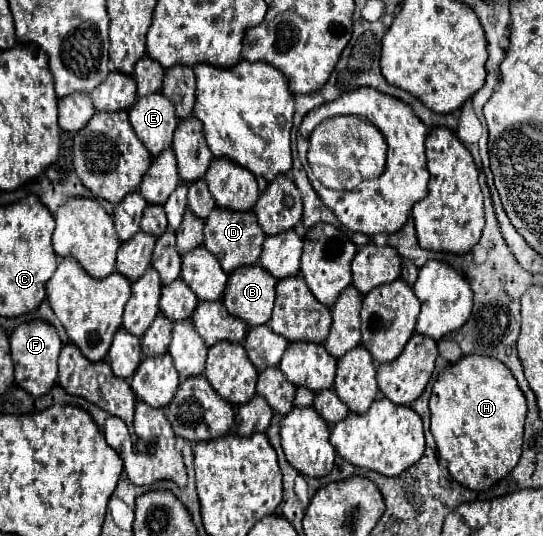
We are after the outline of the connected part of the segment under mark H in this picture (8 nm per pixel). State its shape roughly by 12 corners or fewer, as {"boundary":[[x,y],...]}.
{"boundary":[[466,355],[436,379],[430,429],[464,487],[518,463],[526,397]]}

